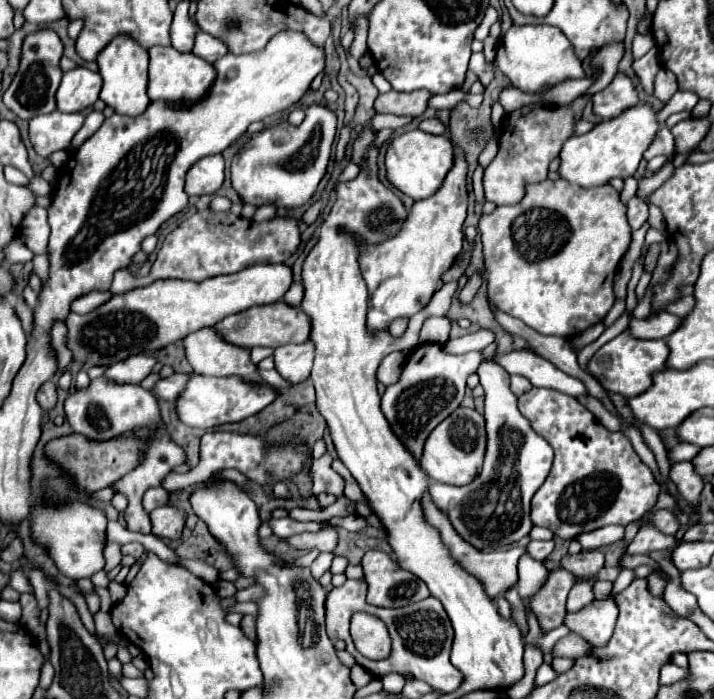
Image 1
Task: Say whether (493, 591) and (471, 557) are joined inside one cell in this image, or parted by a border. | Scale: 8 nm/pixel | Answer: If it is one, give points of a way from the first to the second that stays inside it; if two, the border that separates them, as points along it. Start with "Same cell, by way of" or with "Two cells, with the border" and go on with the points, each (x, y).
Same cell, by way of (487, 573)

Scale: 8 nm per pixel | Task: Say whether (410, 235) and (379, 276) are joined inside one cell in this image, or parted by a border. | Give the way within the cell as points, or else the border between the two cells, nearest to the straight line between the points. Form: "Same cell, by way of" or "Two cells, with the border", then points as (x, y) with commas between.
Same cell, by way of (391, 258)

